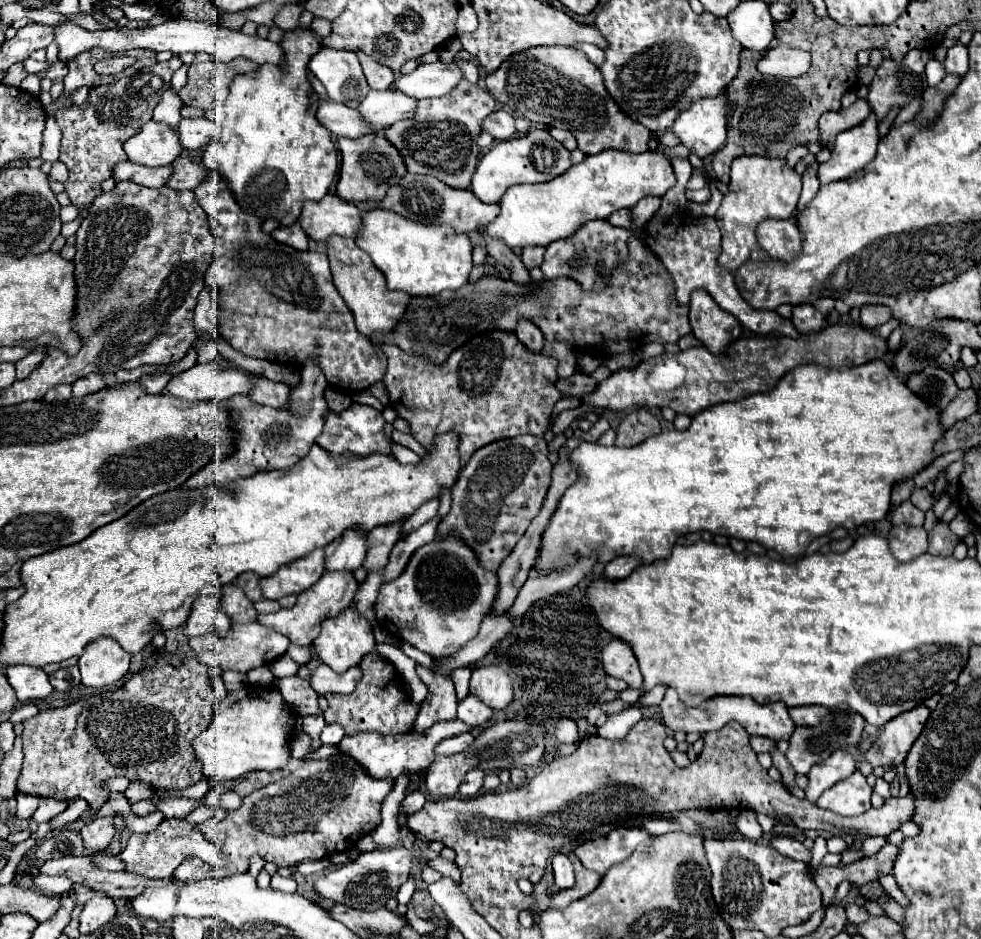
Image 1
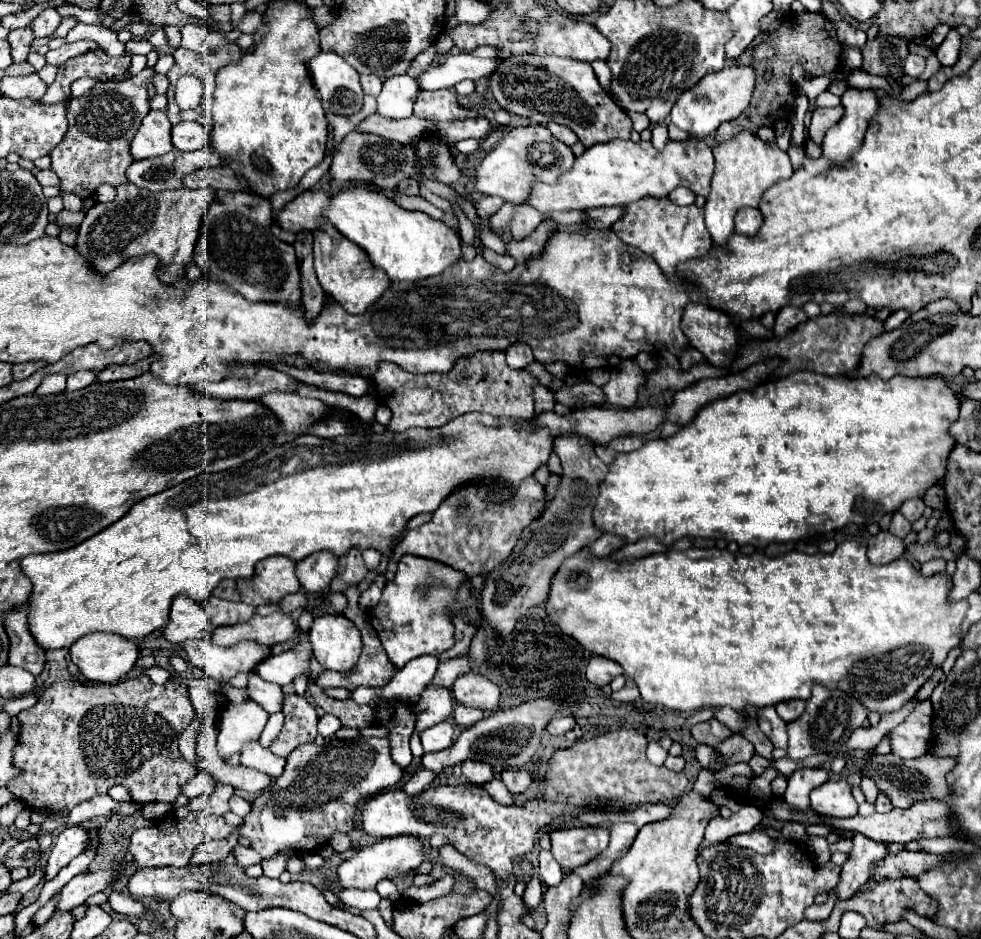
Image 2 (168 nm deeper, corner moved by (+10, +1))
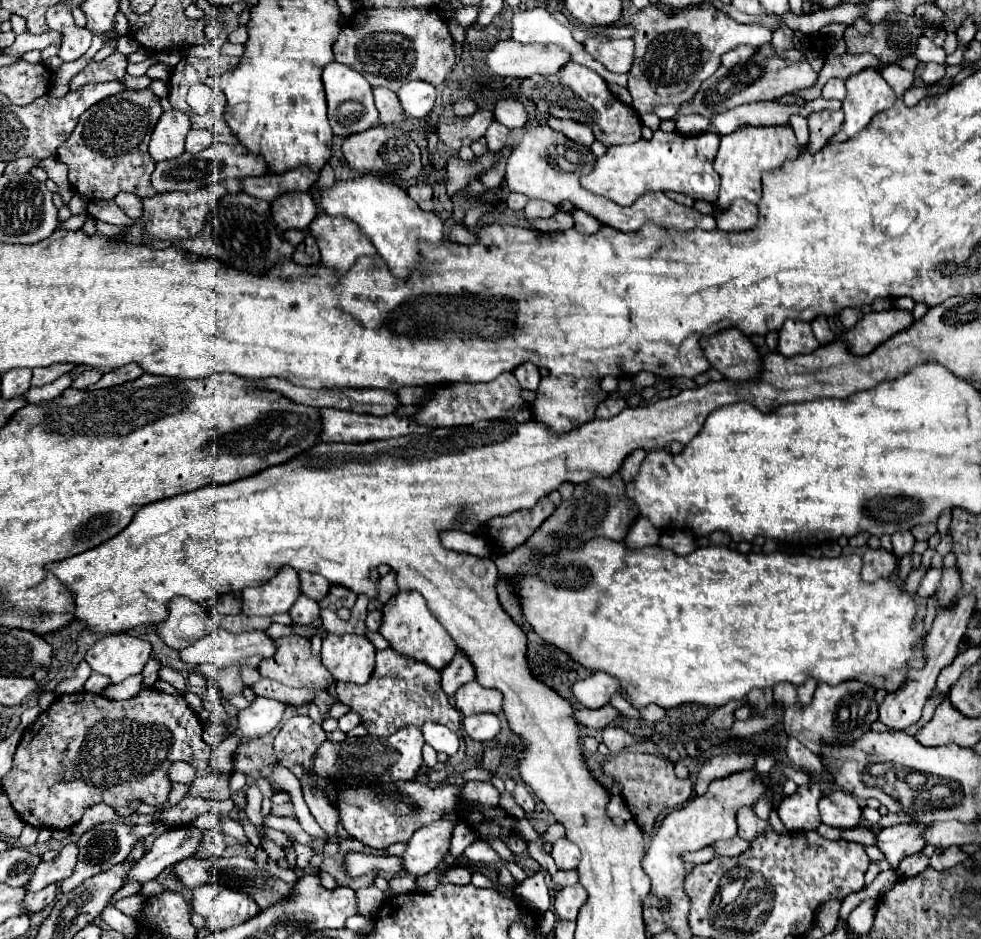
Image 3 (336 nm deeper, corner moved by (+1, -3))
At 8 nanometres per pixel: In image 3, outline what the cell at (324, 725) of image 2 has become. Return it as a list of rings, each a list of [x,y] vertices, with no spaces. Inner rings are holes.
[[[349,712],[349,714],[345,714],[345,716],[339,718],[339,728],[341,728],[343,732],[349,732],[351,728],[355,728],[355,726],[359,726],[359,724],[361,724],[361,716],[355,714],[355,712]]]

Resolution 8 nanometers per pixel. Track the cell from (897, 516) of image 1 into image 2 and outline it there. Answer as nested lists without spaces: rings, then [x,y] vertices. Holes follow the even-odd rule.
[[[896,512],[894,514],[894,518],[892,518],[892,522],[890,522],[890,528],[888,528],[892,534],[896,534],[896,536],[900,536],[900,538],[906,538],[906,534],[912,530],[912,524],[900,514],[900,512]]]

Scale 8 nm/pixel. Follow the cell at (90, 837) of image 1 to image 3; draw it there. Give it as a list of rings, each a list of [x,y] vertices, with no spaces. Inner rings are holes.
[[[67,844],[61,854],[51,862],[39,862],[35,874],[25,884],[25,890],[41,890],[53,882],[61,882],[73,874],[73,864],[77,862],[77,846]]]

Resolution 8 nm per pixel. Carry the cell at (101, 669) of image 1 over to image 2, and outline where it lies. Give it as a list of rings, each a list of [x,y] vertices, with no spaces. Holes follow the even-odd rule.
[[[88,634],[70,646],[70,658],[92,682],[116,682],[138,658],[134,642],[116,634]]]

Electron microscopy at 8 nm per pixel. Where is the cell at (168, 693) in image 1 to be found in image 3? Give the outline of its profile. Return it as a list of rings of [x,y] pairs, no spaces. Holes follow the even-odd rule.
[[[141,688],[137,696],[123,702],[107,700],[91,692],[63,694],[25,730],[21,744],[13,754],[13,768],[1,778],[1,790],[9,796],[13,810],[25,824],[49,830],[71,828],[81,820],[89,806],[99,802],[113,808],[127,806],[131,802],[145,802],[151,806],[163,804],[171,790],[171,782],[165,782],[165,768],[169,768],[173,760],[185,760],[197,768],[197,780],[189,786],[189,796],[201,796],[207,800],[231,798],[231,774],[217,776],[209,770],[213,750],[201,734],[203,728],[199,716],[181,696],[149,688]]]

